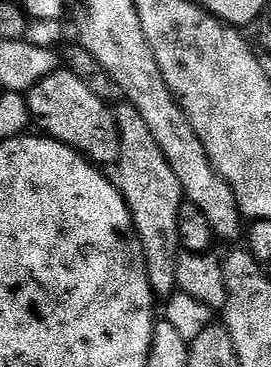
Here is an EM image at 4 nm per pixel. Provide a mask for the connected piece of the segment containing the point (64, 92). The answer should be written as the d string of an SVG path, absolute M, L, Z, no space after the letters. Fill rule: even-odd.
M59 68L57 73L31 86L24 97L24 105L28 110L33 124L39 125L45 136L72 147L77 153L89 159L99 167L113 166L120 155L120 135L114 121L114 109L107 102L98 98L76 74L69 69Z

